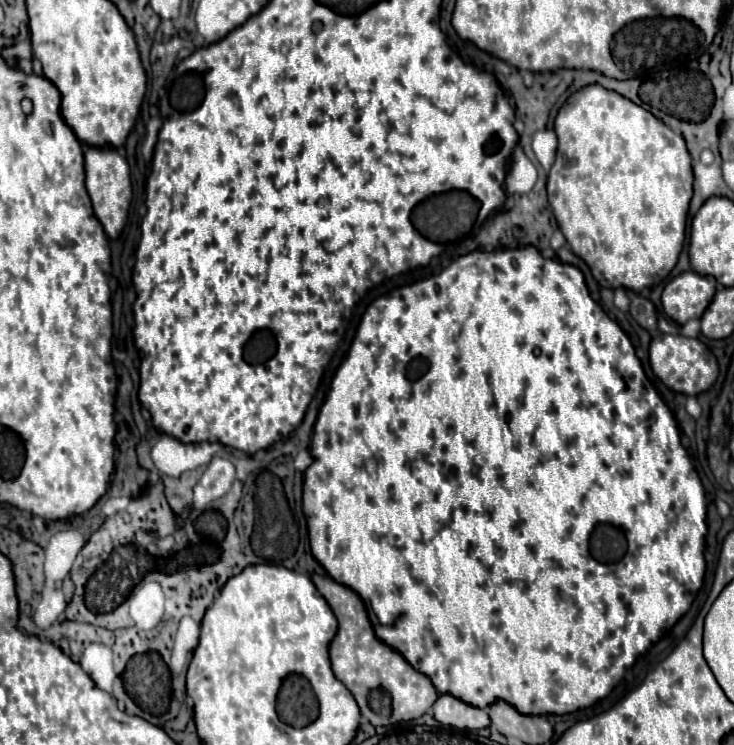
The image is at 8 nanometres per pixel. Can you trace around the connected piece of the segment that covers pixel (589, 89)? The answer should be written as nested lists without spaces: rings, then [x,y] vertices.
[[[597,83],[587,85],[579,91],[575,91],[567,103],[559,109],[557,117],[555,117],[555,133],[559,139],[559,147],[557,147],[557,157],[555,163],[549,171],[549,179],[547,179],[547,195],[549,195],[549,203],[553,207],[555,219],[559,229],[563,231],[569,247],[573,249],[573,253],[577,257],[581,257],[589,267],[593,277],[597,279],[597,283],[601,287],[625,287],[631,289],[635,293],[639,293],[645,287],[653,287],[657,283],[661,283],[671,269],[677,263],[677,257],[683,249],[683,241],[685,241],[685,223],[687,223],[687,211],[689,211],[689,201],[693,195],[693,171],[691,171],[691,155],[687,151],[685,139],[675,133],[673,129],[669,129],[663,121],[659,121],[653,113],[649,113],[647,109],[643,109],[641,105],[629,101],[627,97],[623,97],[621,93],[613,93]]]

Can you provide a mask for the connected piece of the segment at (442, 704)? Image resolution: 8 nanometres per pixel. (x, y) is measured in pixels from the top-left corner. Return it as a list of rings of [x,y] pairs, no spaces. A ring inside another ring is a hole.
[[[449,693],[439,695],[433,703],[433,717],[443,723],[457,729],[483,729],[491,725],[491,719],[485,709],[473,707]]]

